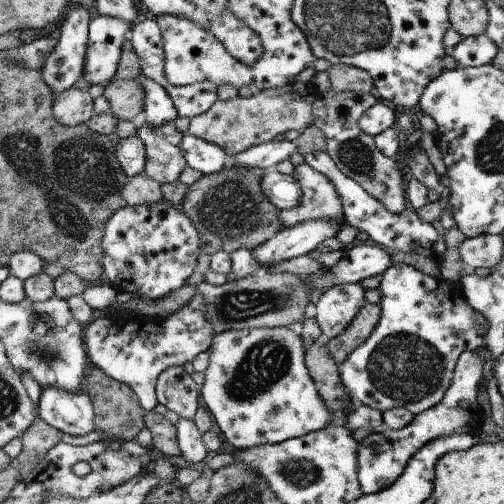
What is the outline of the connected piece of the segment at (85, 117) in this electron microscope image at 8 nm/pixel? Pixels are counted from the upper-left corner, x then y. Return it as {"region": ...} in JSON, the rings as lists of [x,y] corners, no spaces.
{"region":[[[70,87],[54,96],[52,115],[64,126],[87,123],[95,114],[93,99],[88,89]]]}

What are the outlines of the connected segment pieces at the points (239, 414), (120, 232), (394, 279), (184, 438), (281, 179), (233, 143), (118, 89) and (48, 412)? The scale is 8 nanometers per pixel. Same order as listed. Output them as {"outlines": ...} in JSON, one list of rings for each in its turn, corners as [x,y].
{"outlines":[[[[256,327],[230,329],[213,336],[209,352],[209,365],[202,372],[205,376],[201,396],[210,410],[222,439],[236,449],[252,449],[256,445],[280,444],[290,439],[330,426],[334,412],[326,406],[304,366],[304,343],[294,332],[294,327]]],[[[164,200],[136,206],[127,204],[106,222],[105,231],[101,242],[101,246],[105,247],[102,256],[104,278],[117,293],[128,291],[144,299],[156,300],[186,284],[186,278],[195,271],[201,247],[197,227],[188,215]]],[[[394,263],[380,280],[381,320],[372,336],[360,345],[341,364],[341,381],[355,403],[368,405],[379,411],[404,407],[413,415],[436,406],[450,386],[453,372],[462,352],[486,346],[485,339],[489,329],[488,321],[482,313],[467,303],[461,289],[460,280],[436,279],[405,263]]],[[[180,418],[177,428],[177,443],[181,456],[179,464],[198,464],[205,461],[210,452],[205,447],[202,433],[193,420]]],[[[274,167],[261,173],[262,192],[278,210],[291,209],[299,205],[303,190],[292,175],[282,174]]],[[[292,82],[280,88],[256,91],[248,98],[236,97],[231,101],[216,101],[206,112],[192,117],[190,135],[223,147],[228,156],[245,152],[254,145],[273,141],[287,130],[303,131],[313,124],[312,104],[319,92],[310,83]]],[[[114,79],[105,86],[103,95],[117,119],[131,121],[144,110],[145,90],[136,79]]],[[[42,387],[37,402],[38,416],[64,434],[85,435],[94,425],[94,405],[83,391],[71,393],[64,389]]]]}

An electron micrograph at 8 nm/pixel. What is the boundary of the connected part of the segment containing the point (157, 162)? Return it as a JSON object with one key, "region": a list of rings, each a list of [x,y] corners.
{"region":[[[168,121],[157,127],[142,125],[136,132],[145,144],[144,172],[162,185],[176,182],[187,166],[179,147],[184,134],[177,129],[176,122]]]}

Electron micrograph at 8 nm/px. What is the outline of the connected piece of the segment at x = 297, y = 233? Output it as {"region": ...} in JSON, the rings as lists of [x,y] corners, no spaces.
{"region":[[[322,219],[306,221],[289,229],[282,229],[262,246],[252,249],[254,260],[264,267],[272,267],[291,258],[314,251],[322,241],[336,236],[342,221]]]}

